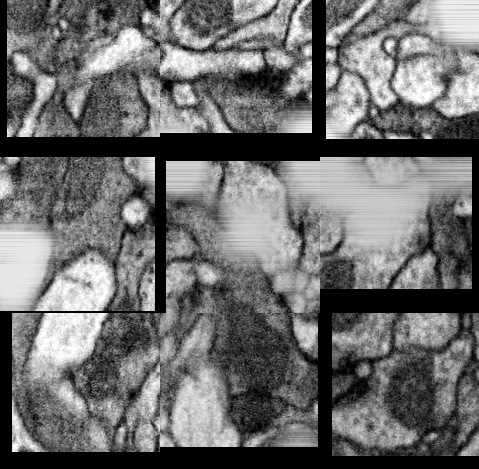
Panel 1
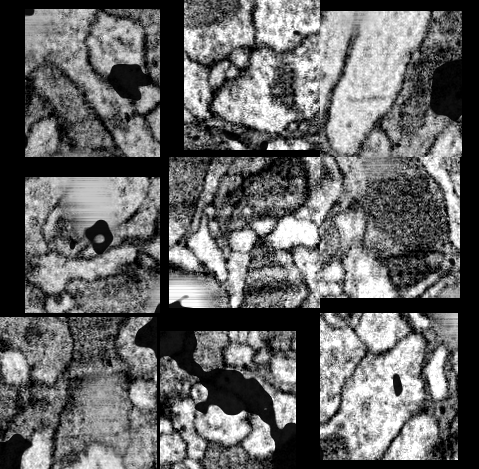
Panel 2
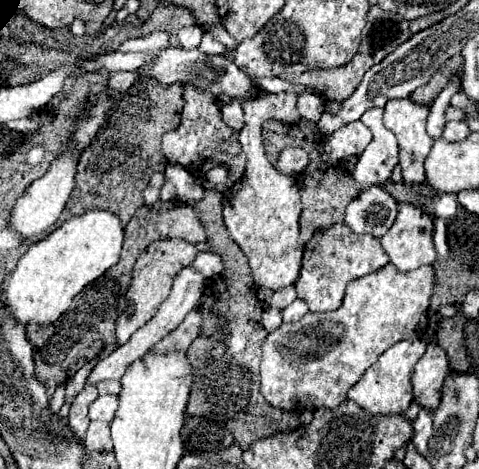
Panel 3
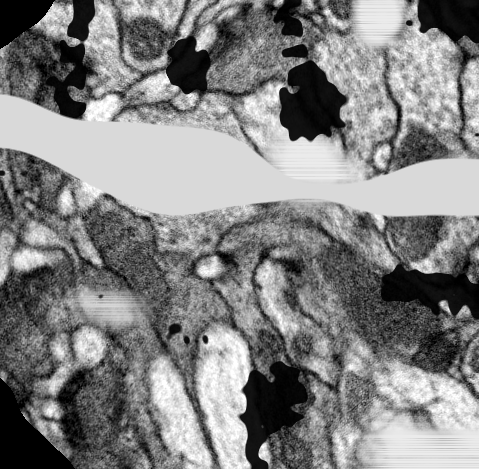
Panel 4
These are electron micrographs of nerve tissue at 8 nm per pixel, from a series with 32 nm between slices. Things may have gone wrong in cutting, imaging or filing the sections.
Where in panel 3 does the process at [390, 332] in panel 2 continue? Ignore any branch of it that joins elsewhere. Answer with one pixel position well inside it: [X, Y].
[408, 243]

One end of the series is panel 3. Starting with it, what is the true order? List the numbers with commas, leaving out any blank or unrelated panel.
3, 1, 4, 2

